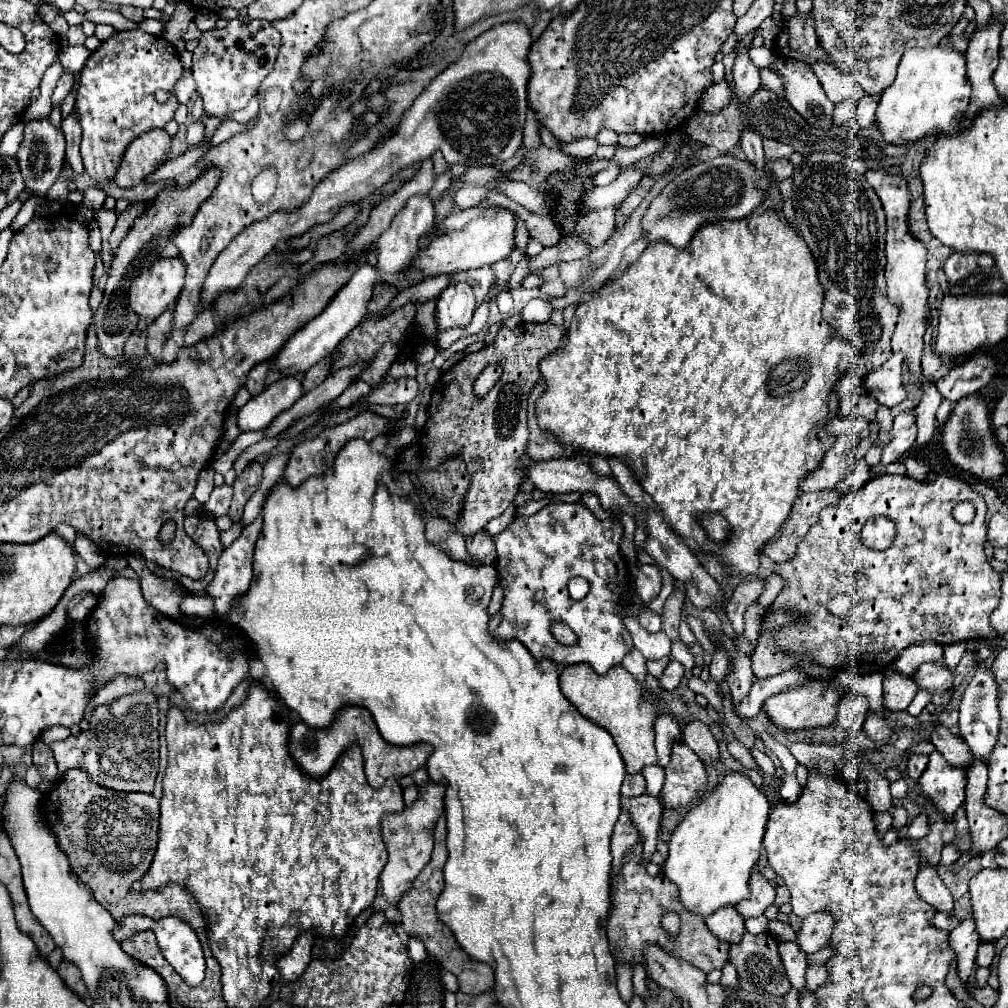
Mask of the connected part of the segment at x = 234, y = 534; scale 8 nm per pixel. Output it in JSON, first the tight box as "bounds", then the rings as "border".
{"bounds":[220,522,242,546],"border":[[[236,522],[230,530],[226,530],[226,532],[222,532],[222,534],[220,534],[222,544],[224,544],[224,546],[230,546],[230,544],[240,536],[240,532],[242,532],[242,522]]]}

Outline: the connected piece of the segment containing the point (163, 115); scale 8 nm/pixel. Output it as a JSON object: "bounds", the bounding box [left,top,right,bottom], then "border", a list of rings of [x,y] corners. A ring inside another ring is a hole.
{"bounds":[74,30,182,184],"border":[[[142,30],[116,32],[102,46],[92,52],[80,72],[80,88],[74,110],[82,124],[80,154],[86,172],[98,182],[108,184],[120,168],[120,160],[128,144],[154,128],[164,128],[174,118],[178,100],[174,86],[182,76],[182,62],[178,50],[162,36],[150,36]],[[154,92],[170,92],[166,102],[158,102]]]}

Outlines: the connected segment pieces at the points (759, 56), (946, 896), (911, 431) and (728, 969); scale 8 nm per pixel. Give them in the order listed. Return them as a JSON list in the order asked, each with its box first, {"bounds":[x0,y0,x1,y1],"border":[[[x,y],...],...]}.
[{"bounds":[750,48,778,68],"border":[[[750,48],[750,58],[752,58],[752,62],[758,66],[758,68],[762,68],[762,66],[770,66],[776,58],[778,58],[778,54],[776,54],[776,50],[774,48]]]},{"bounds":[918,864,954,914],"border":[[[920,864],[918,872],[918,894],[924,902],[934,906],[936,910],[950,914],[954,910],[954,900],[950,896],[950,890],[946,884],[940,880],[936,866],[930,864]]]},{"bounds":[882,412,916,464],"border":[[[902,412],[894,418],[890,442],[882,450],[882,464],[898,462],[916,442],[916,418],[912,412]]]},{"bounds":[720,964,740,988],"border":[[[726,964],[726,966],[722,968],[720,986],[722,986],[722,988],[740,988],[740,980],[738,980],[738,974],[736,974],[736,970],[734,970],[732,964]]]}]

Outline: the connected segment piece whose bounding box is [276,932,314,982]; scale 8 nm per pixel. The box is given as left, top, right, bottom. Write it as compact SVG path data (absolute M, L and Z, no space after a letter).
M304 932L292 946L292 950L288 952L286 958L280 958L276 962L280 974L282 974L282 982L294 982L304 968L310 964L310 948L314 942L314 934L312 932Z

